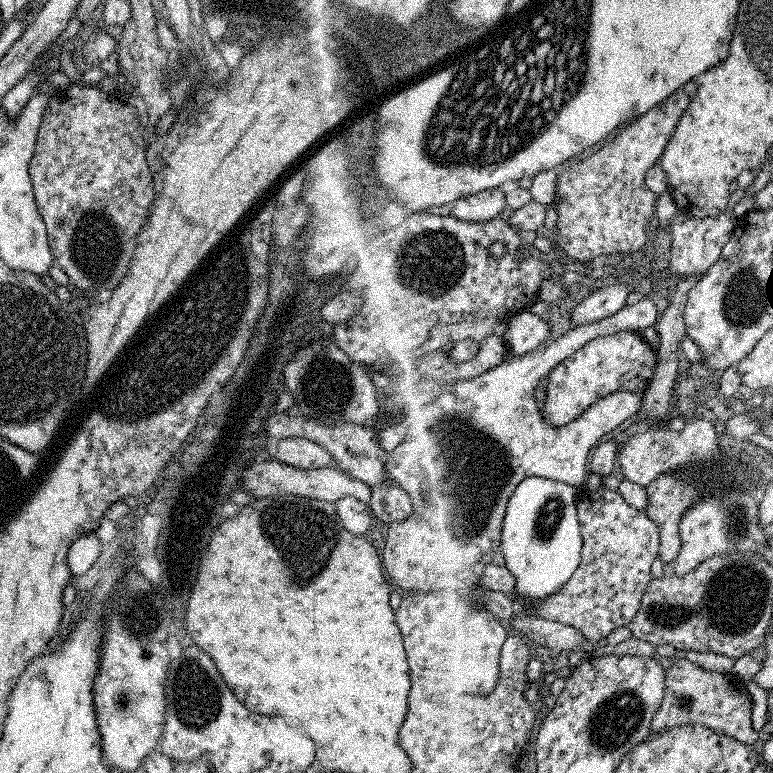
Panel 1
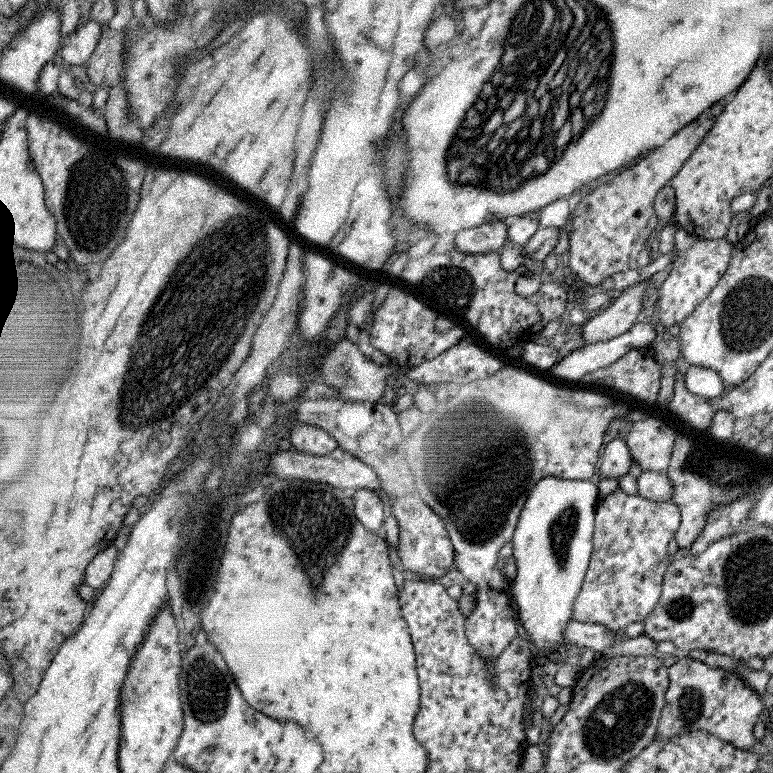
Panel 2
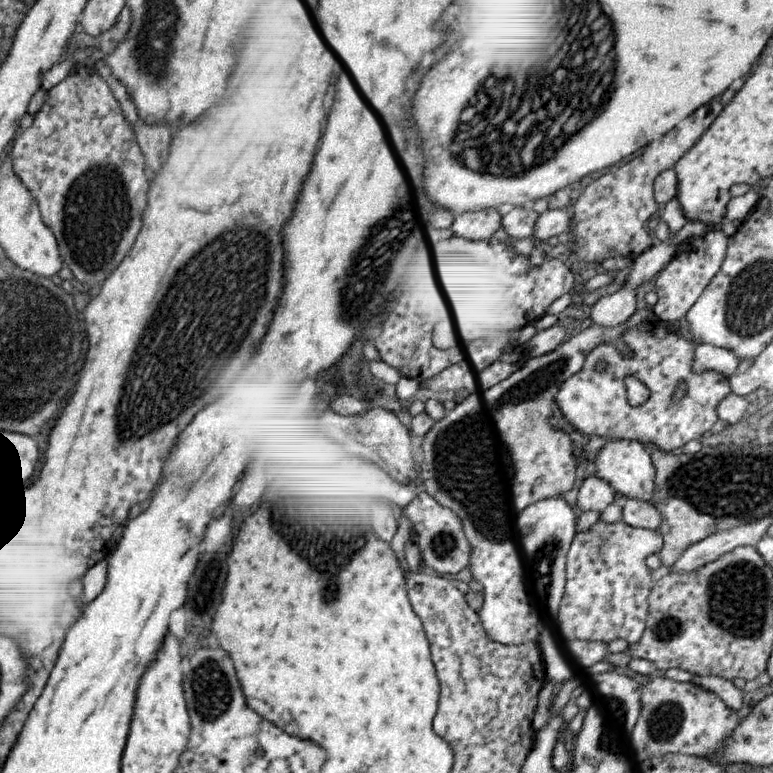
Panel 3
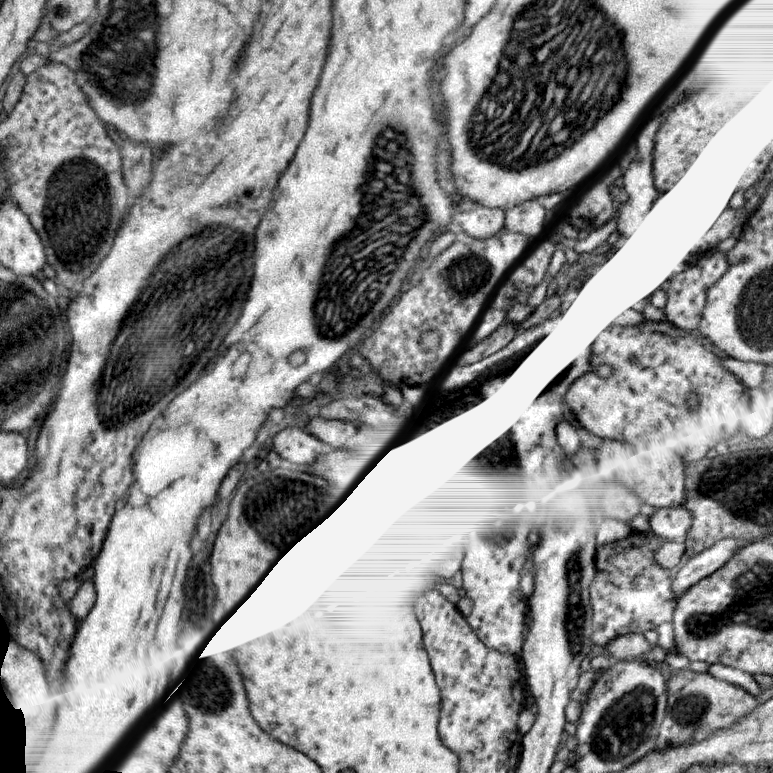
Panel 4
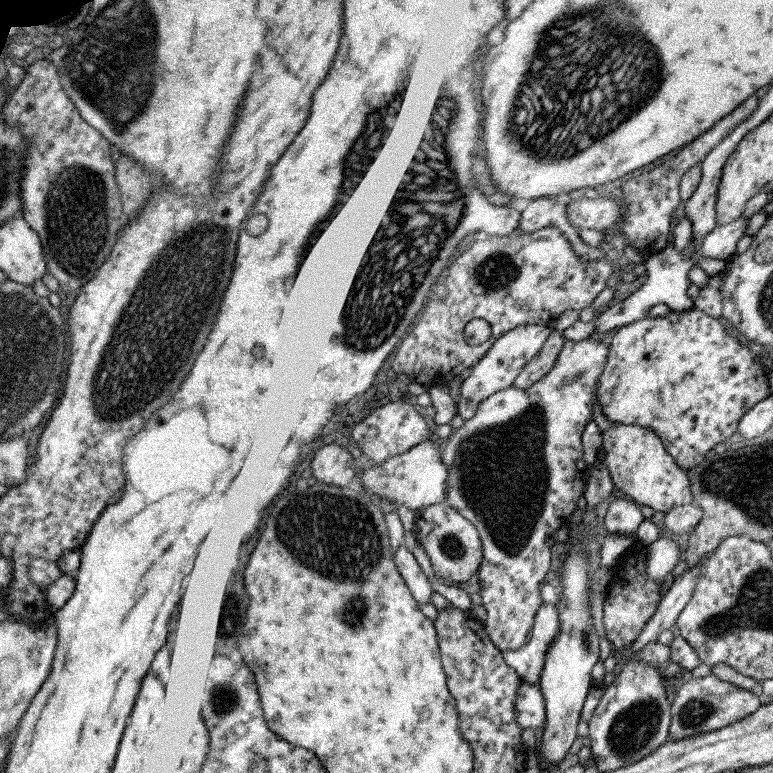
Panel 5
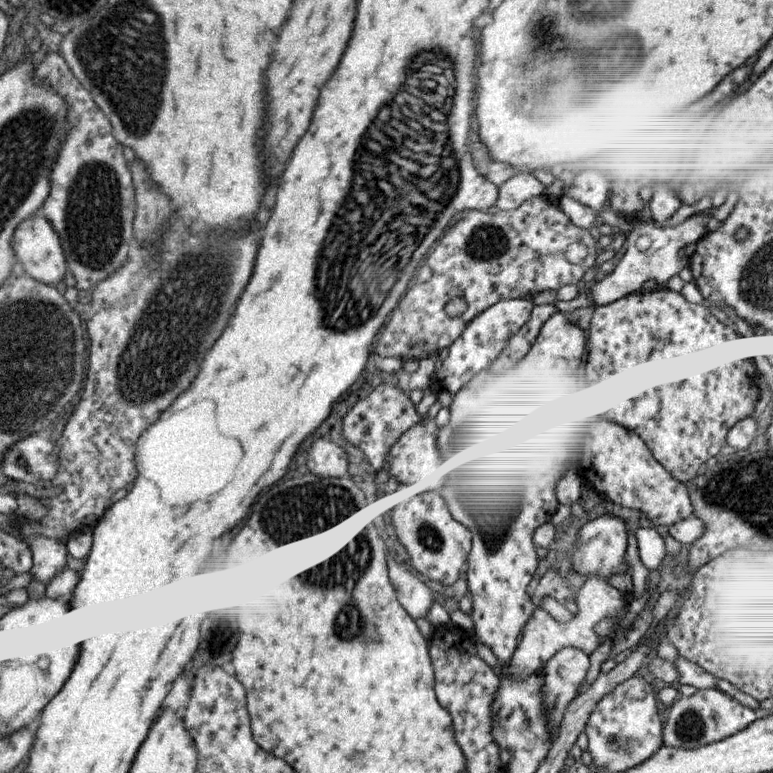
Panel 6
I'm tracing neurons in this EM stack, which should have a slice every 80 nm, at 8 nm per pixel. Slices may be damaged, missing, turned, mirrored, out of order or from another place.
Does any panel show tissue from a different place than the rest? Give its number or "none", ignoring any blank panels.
none

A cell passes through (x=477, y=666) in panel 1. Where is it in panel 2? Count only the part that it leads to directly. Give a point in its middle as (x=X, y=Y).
(x=474, y=460)

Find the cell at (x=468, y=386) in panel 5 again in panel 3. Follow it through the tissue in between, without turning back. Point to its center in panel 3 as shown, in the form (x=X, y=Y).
(x=479, y=354)

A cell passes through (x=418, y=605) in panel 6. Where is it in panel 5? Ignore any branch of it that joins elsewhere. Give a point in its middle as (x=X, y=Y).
(x=411, y=573)

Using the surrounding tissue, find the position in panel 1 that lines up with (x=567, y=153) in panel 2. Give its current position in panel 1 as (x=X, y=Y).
(x=557, y=122)

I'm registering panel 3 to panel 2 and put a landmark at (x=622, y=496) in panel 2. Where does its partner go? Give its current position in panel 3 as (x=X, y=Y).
(x=602, y=517)

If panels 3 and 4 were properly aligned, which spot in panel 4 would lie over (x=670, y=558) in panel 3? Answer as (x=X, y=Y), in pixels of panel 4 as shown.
(x=694, y=558)

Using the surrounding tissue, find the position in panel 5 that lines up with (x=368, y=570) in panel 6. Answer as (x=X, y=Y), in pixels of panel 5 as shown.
(x=382, y=566)

